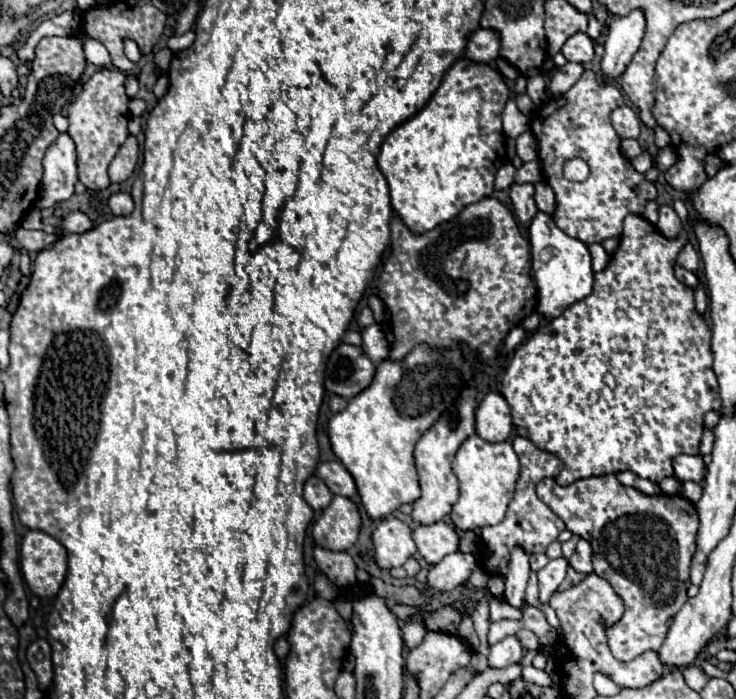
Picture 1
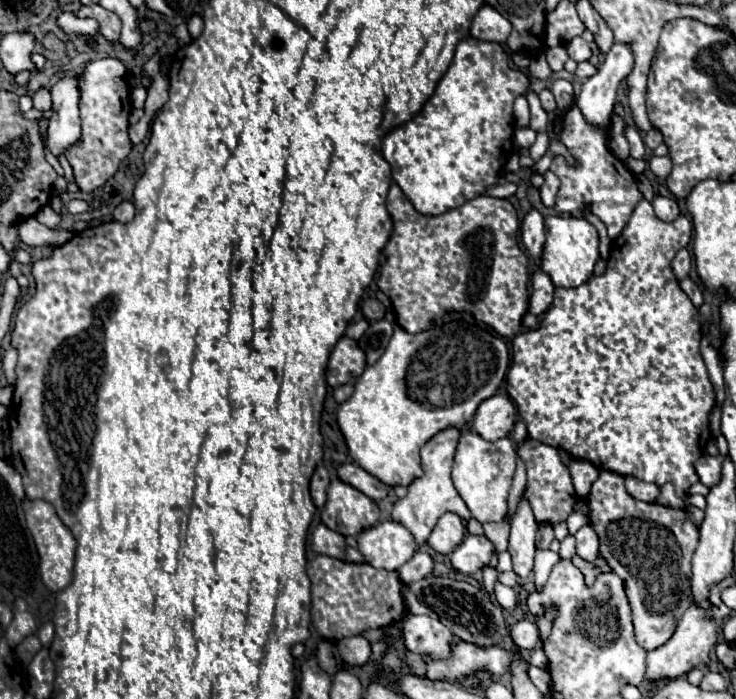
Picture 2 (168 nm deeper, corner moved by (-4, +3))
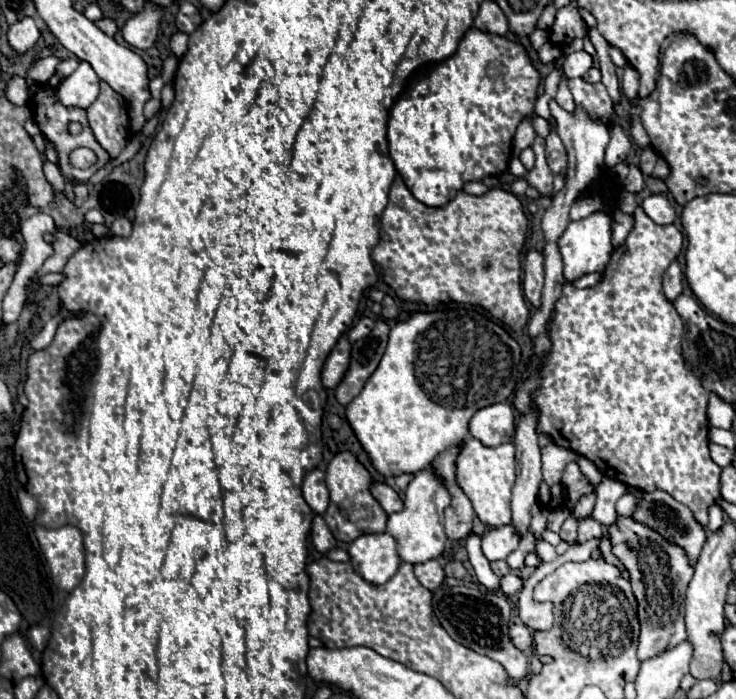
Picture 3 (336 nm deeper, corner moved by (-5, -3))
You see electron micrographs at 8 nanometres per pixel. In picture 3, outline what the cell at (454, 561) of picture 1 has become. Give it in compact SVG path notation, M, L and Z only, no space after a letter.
M512 524L500 526L500 528L490 528L482 538L484 538L482 552L490 562L504 560L510 552L514 552L518 548L518 542L520 542L518 536L514 536Z

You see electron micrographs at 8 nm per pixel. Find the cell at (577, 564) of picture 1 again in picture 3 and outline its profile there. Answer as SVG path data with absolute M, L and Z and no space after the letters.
M584 518L578 526L578 544L584 544L594 538L602 538L602 526L592 518Z

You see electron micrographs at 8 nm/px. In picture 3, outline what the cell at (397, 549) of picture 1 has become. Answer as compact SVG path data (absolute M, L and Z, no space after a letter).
M386 532L358 536L348 546L348 554L354 570L372 584L384 584L396 574L398 566L402 564L398 544Z

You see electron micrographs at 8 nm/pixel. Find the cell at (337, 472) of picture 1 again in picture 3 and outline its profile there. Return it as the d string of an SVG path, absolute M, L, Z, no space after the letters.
M374 482L370 486L370 492L372 496L380 502L380 506L384 508L386 514L394 514L394 512L400 512L402 510L402 498L398 496L396 490L392 490L388 484L384 482Z

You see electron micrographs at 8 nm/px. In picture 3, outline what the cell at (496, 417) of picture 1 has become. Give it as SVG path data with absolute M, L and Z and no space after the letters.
M508 402L492 404L478 410L470 420L470 434L484 446L498 446L514 438L516 418Z

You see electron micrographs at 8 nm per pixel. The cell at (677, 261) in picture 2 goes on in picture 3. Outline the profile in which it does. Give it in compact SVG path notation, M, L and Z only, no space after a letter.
M672 262L662 280L662 292L668 300L676 300L682 294L682 280L684 280L684 274L682 274L680 264Z

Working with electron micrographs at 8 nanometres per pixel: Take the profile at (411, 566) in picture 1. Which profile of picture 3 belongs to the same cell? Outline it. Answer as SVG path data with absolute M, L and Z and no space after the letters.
M428 560L424 564L414 564L414 574L422 586L428 590L436 590L444 580L444 570L438 560Z

